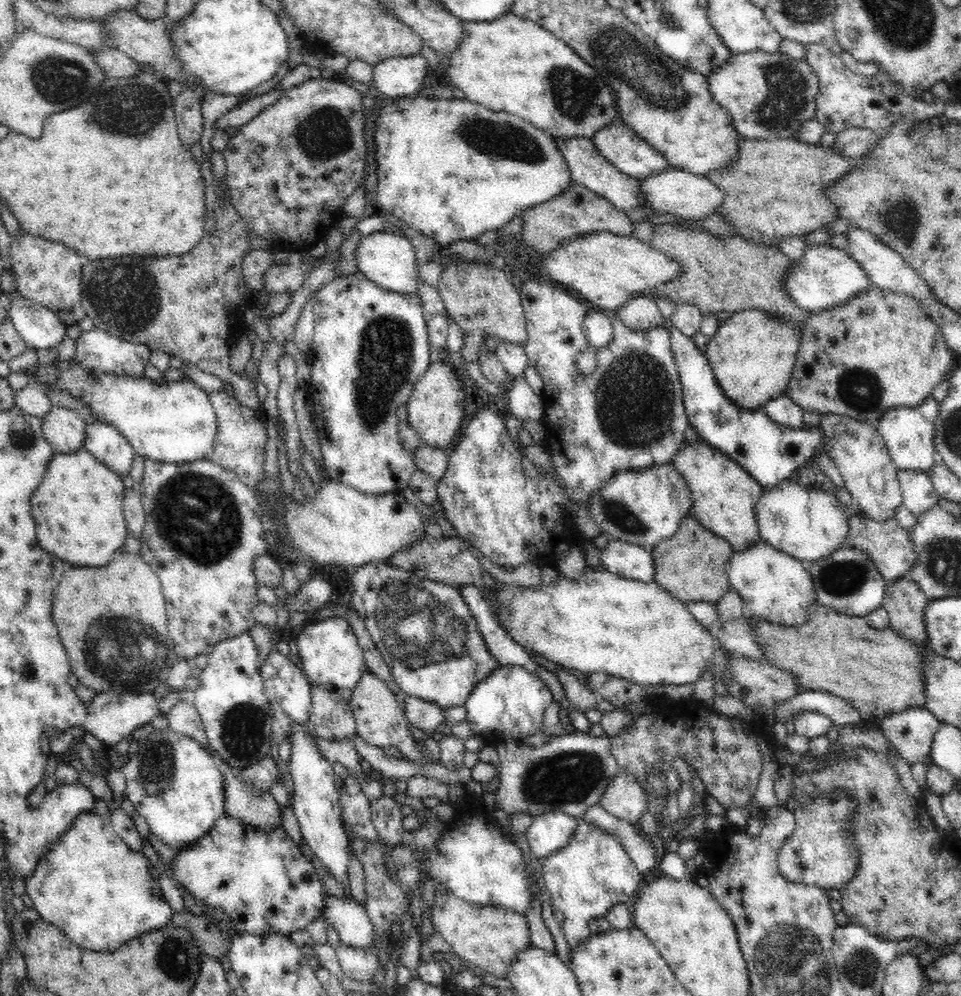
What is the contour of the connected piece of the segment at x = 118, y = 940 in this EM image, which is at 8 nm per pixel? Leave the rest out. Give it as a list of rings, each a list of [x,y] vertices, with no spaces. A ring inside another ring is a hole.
[[[81,813],[39,858],[33,875],[25,881],[36,911],[74,944],[102,954],[119,951],[140,936],[171,924],[174,914],[158,882],[158,871],[141,849],[129,847],[112,828],[110,813]]]

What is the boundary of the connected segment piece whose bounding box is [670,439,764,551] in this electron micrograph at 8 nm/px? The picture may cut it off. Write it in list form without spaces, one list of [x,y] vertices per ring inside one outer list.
[[[700,439],[685,441],[670,464],[676,466],[678,473],[684,474],[688,486],[691,486],[695,504],[691,517],[696,518],[700,525],[725,538],[736,551],[747,550],[762,539],[759,536],[757,504],[764,496],[764,487],[748,475],[740,464]]]

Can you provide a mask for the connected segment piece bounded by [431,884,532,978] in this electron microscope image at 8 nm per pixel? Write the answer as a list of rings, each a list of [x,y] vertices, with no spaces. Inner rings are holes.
[[[443,884],[435,888],[431,904],[431,922],[436,932],[450,945],[456,957],[498,978],[507,978],[519,960],[519,955],[532,946],[527,916],[522,912],[466,903]]]

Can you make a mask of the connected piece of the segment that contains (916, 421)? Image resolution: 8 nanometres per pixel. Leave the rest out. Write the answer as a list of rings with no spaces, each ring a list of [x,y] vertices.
[[[931,396],[923,400],[918,407],[892,407],[878,419],[878,432],[882,436],[889,456],[898,470],[912,470],[926,472],[939,461],[936,442],[934,441],[935,423],[938,416],[939,401]]]

